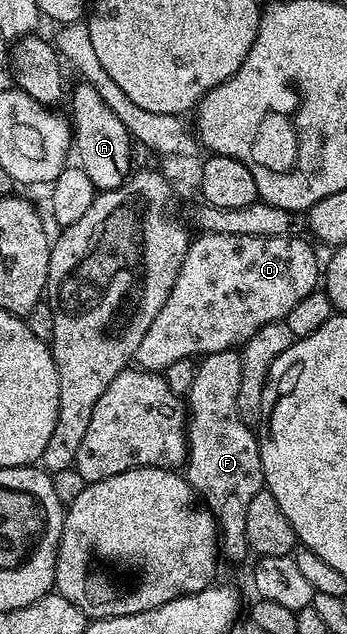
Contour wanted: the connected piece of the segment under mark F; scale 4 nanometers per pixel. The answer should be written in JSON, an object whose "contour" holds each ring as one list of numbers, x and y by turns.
{"contour":[[234,348,208,354,197,368,188,395,184,477,218,523,221,553,238,562,248,554,244,532,248,504,256,492,264,489,258,435,251,423,242,419,238,407,242,356]]}

